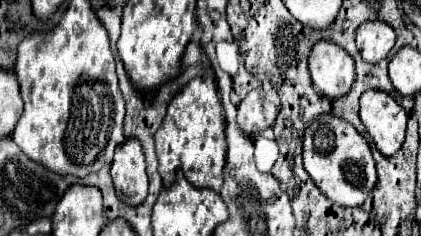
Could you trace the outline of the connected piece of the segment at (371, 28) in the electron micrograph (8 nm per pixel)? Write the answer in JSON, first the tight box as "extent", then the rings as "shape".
{"extent":[357,21,395,63],"shape":[[[381,21],[363,23],[357,29],[357,49],[367,63],[381,63],[395,45],[395,31]]]}

